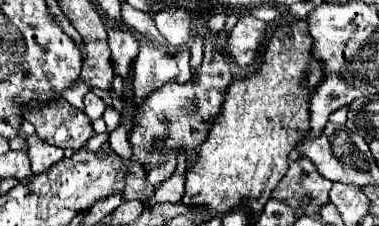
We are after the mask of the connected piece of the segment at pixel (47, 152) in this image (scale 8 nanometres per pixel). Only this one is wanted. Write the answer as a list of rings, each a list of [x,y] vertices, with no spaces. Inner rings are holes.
[[[29,135],[27,137],[27,155],[31,161],[31,171],[37,175],[37,173],[43,173],[47,167],[51,167],[55,161],[63,159],[63,149],[41,141],[37,135]]]

